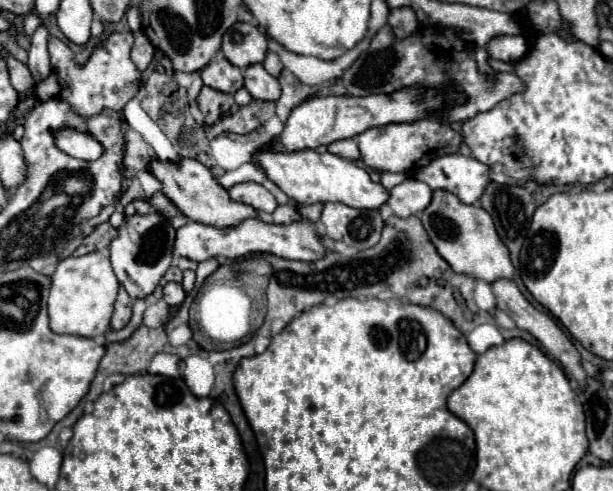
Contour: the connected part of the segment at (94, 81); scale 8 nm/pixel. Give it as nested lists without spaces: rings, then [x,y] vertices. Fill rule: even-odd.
[[[132,31],[112,33],[102,45],[94,49],[92,57],[84,65],[78,65],[74,53],[68,49],[66,43],[62,43],[60,39],[50,39],[48,51],[50,51],[52,67],[60,75],[60,79],[68,85],[68,89],[60,93],[60,99],[68,101],[84,117],[122,111],[124,105],[138,93],[140,77],[142,77],[142,73],[136,69],[136,65],[130,59],[132,45],[134,45]]]

